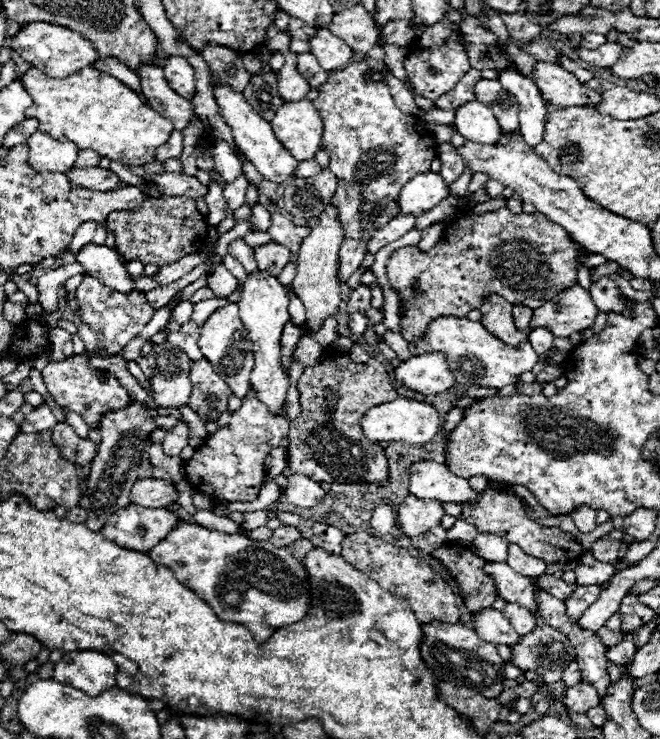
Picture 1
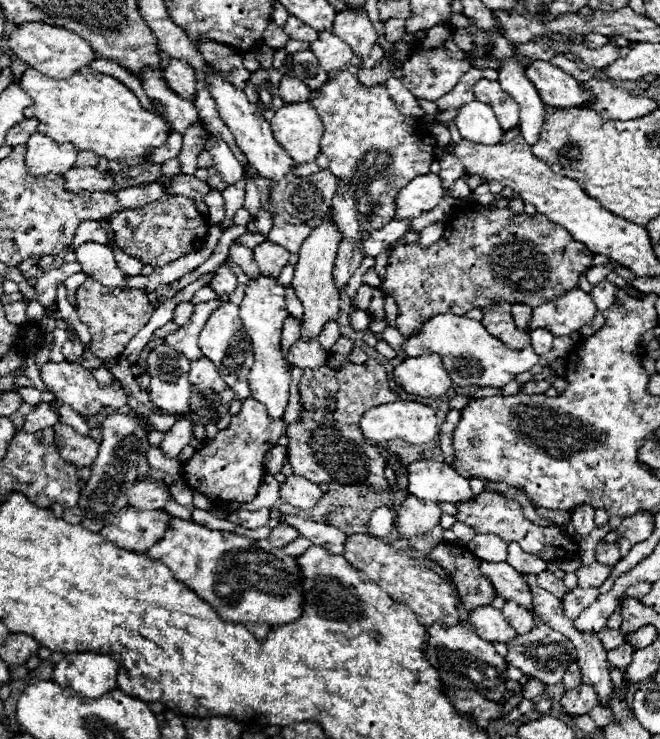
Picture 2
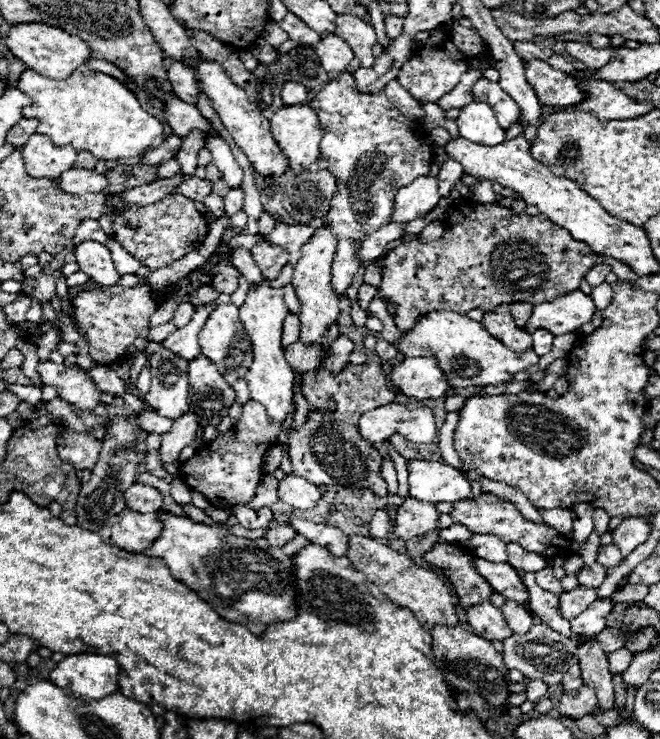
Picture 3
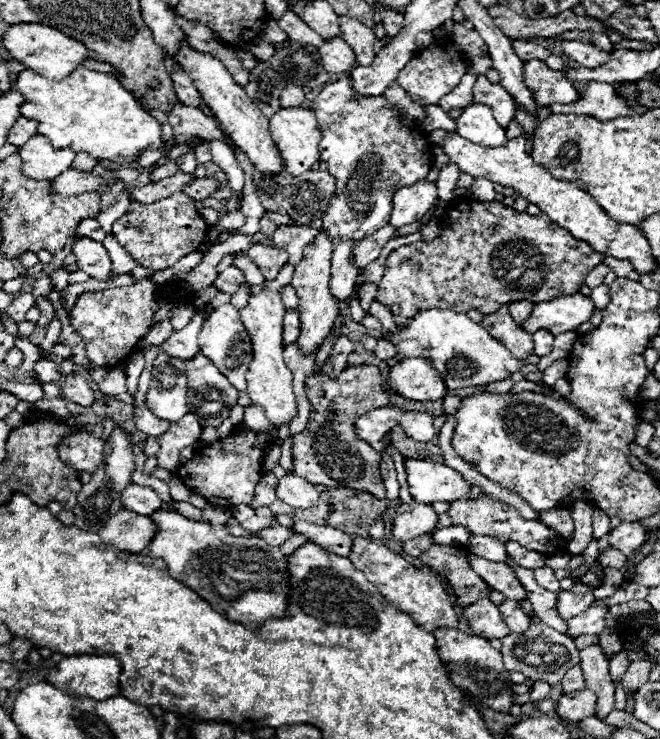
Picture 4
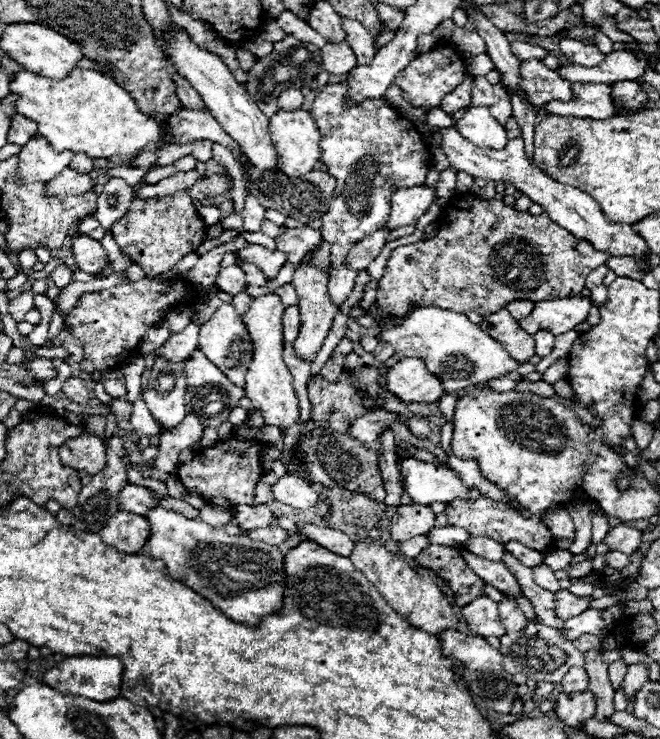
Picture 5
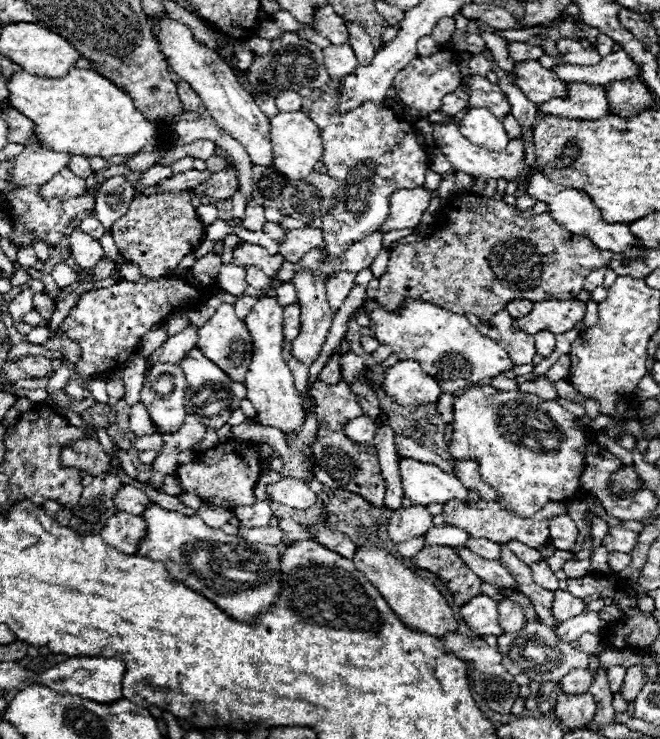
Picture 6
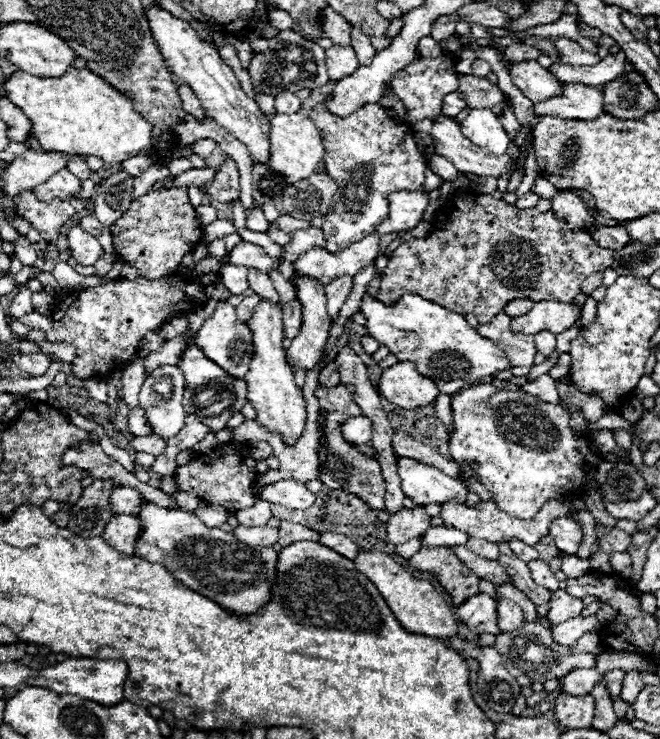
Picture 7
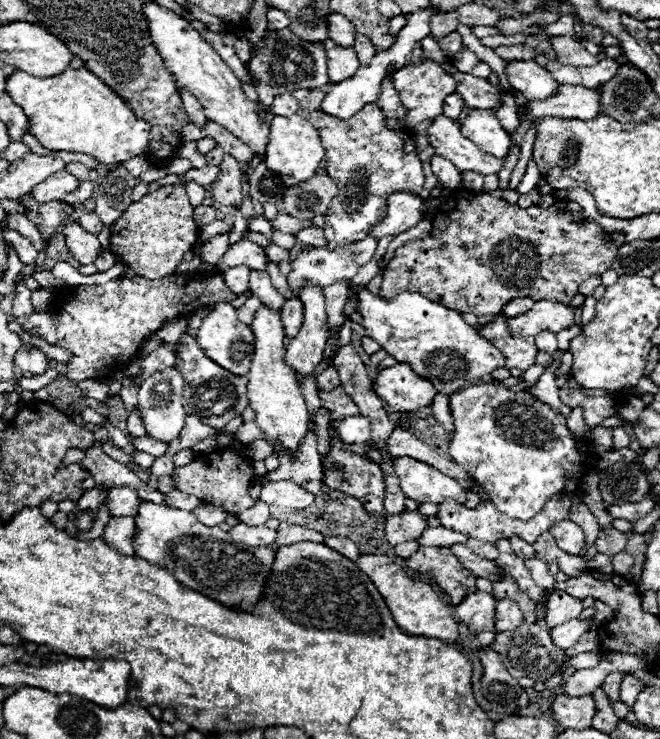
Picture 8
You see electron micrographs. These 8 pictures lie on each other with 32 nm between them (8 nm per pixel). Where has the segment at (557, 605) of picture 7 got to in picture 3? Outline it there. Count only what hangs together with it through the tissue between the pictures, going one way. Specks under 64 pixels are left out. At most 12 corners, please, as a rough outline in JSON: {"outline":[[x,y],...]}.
{"outline":[[594,588],[566,591],[559,596],[566,620],[582,614],[596,600]]}

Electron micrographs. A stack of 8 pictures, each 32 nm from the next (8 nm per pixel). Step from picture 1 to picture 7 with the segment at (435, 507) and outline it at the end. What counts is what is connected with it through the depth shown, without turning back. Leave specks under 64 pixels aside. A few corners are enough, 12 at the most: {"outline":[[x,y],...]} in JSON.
{"outline":[[422,506],[402,508],[386,524],[396,546],[422,536],[430,516]]}

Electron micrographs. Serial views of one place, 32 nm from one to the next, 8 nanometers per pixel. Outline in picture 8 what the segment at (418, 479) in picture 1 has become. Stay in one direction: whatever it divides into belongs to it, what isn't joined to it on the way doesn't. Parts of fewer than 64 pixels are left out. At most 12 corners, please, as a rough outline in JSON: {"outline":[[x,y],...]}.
{"outline":[[394,458],[404,496],[416,504],[466,502],[454,478],[420,460]]}

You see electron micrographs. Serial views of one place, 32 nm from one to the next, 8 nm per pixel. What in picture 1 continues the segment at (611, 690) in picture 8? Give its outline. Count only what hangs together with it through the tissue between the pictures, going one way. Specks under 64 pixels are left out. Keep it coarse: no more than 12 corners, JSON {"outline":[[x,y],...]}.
{"outline":[[622,634],[622,642],[608,650],[608,660],[624,666],[632,660],[636,646],[632,634]]}

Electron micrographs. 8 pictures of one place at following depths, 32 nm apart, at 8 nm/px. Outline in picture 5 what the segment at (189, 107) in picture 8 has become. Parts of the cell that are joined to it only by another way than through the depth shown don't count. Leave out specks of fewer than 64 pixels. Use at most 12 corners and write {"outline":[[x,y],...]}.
{"outline":[[172,74],[176,94],[184,108],[204,110],[200,94],[190,82]]}

